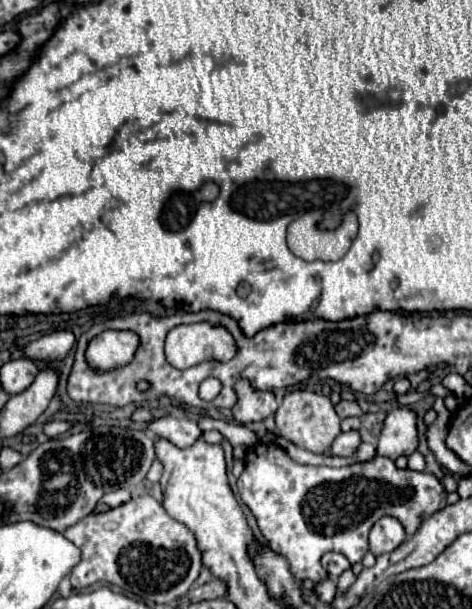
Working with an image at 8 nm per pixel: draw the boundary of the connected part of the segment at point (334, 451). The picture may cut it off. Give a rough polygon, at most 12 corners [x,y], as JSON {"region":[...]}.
{"region":[[358,431],[340,433],[330,455],[350,457],[360,445]]}

